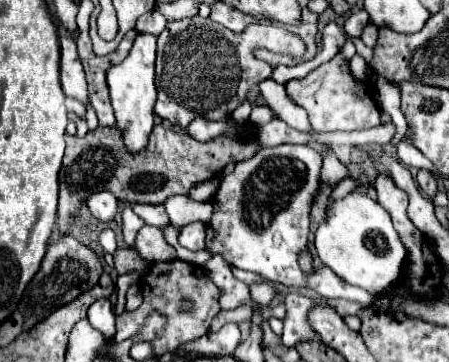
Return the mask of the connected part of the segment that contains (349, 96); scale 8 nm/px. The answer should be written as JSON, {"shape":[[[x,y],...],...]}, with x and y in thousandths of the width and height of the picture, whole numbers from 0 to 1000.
{"shape":[[[748,149],[735,171],[708,182],[682,215],[646,221],[637,232],[637,254],[664,293],[686,309],[699,365],[784,365],[833,354],[846,343],[846,304],[837,293],[829,249],[784,215],[780,182],[766,177],[757,149]]]}

